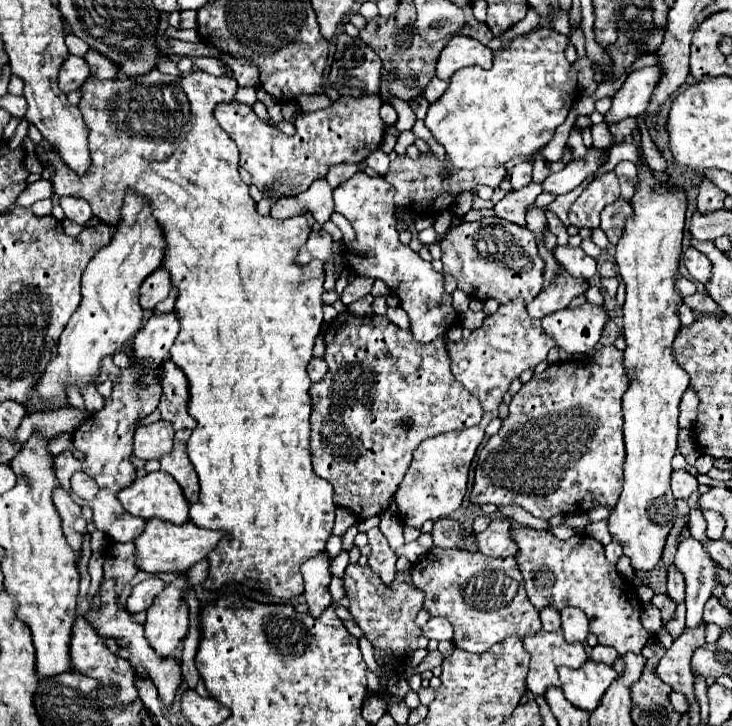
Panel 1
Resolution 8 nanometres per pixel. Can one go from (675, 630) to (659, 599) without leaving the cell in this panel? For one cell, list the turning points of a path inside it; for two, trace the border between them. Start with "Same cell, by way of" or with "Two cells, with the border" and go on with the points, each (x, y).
Two cells, with the border (665, 625), (668, 624), (668, 622), (670, 622), (670, 620), (672, 619), (672, 616), (674, 616), (677, 605)

